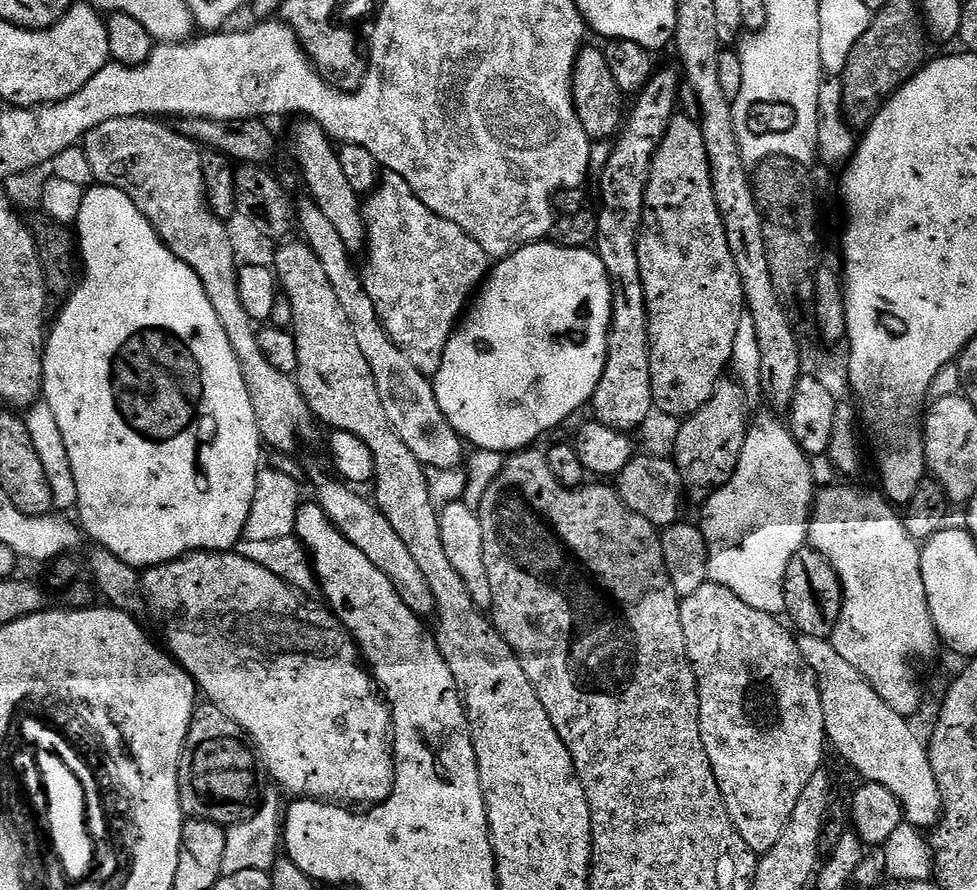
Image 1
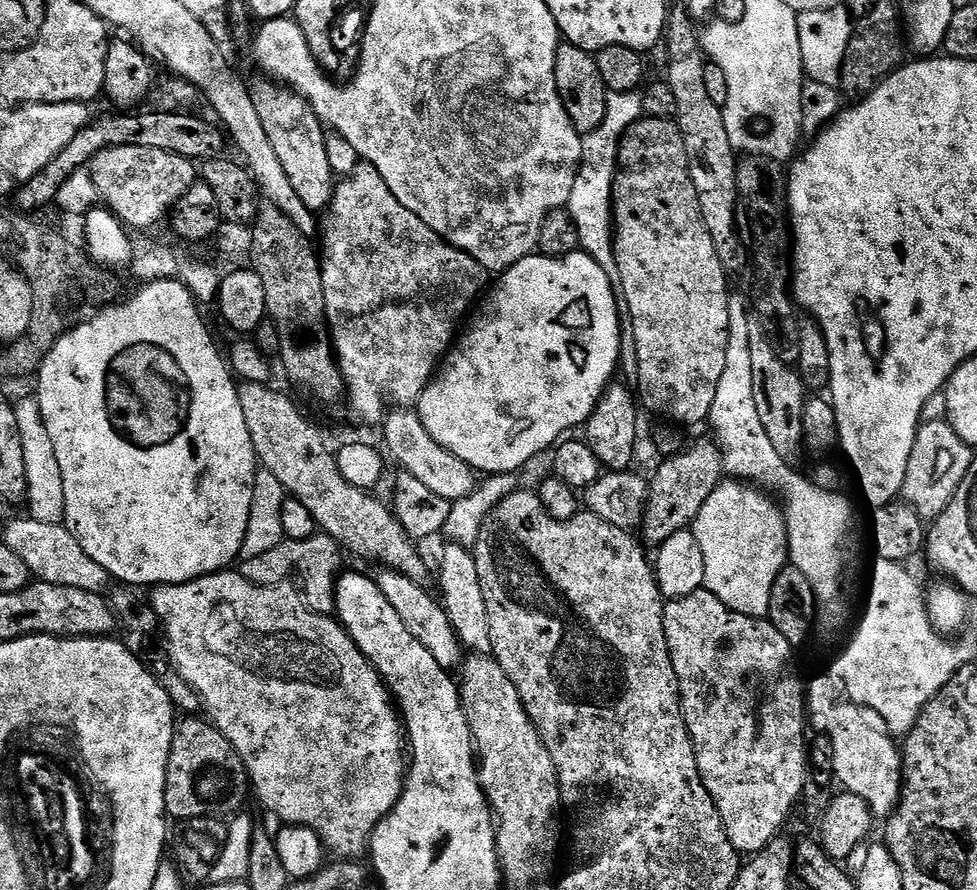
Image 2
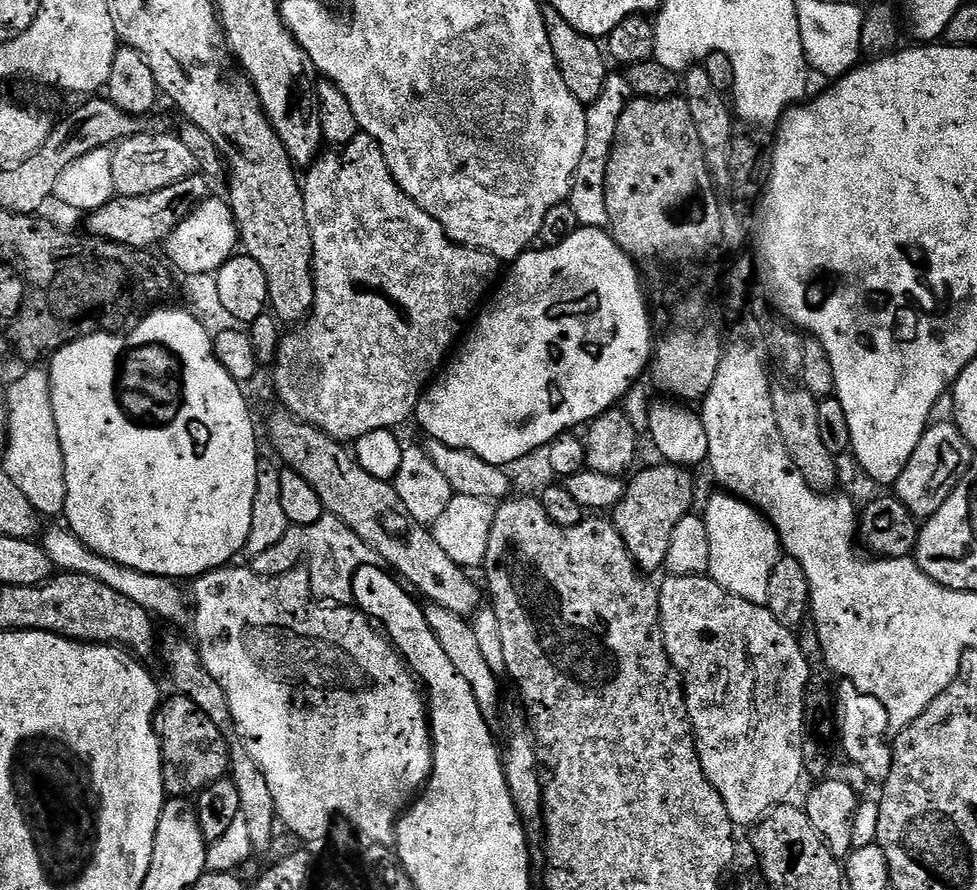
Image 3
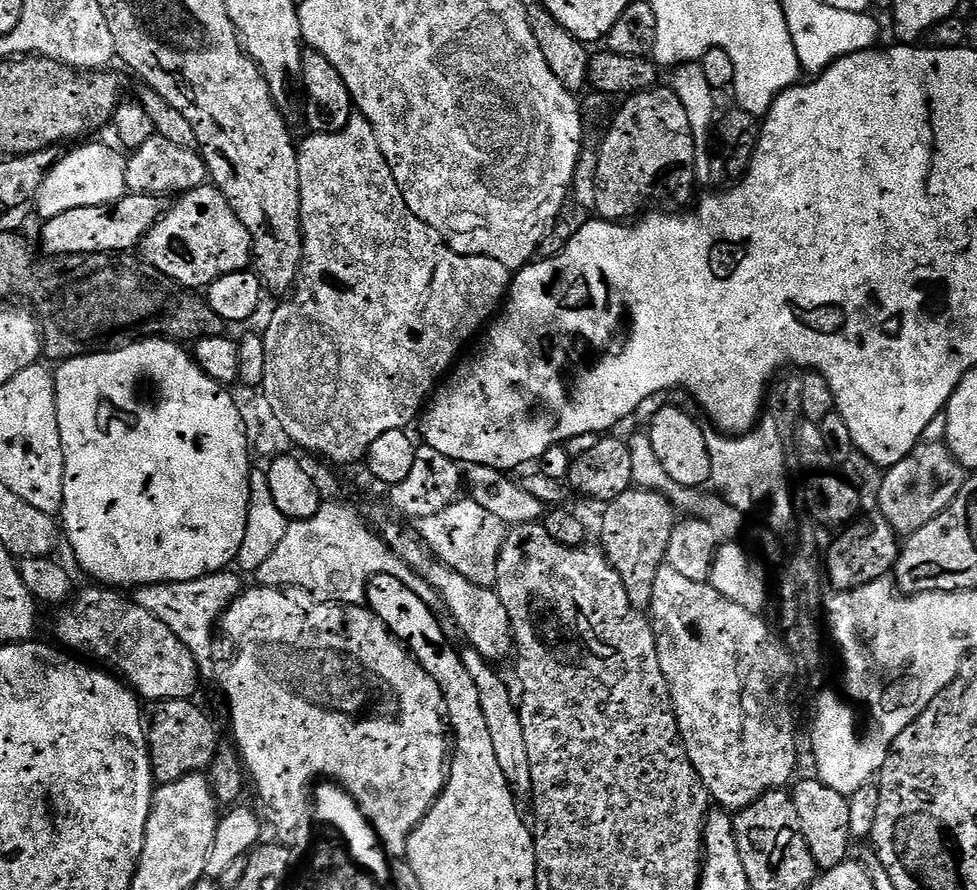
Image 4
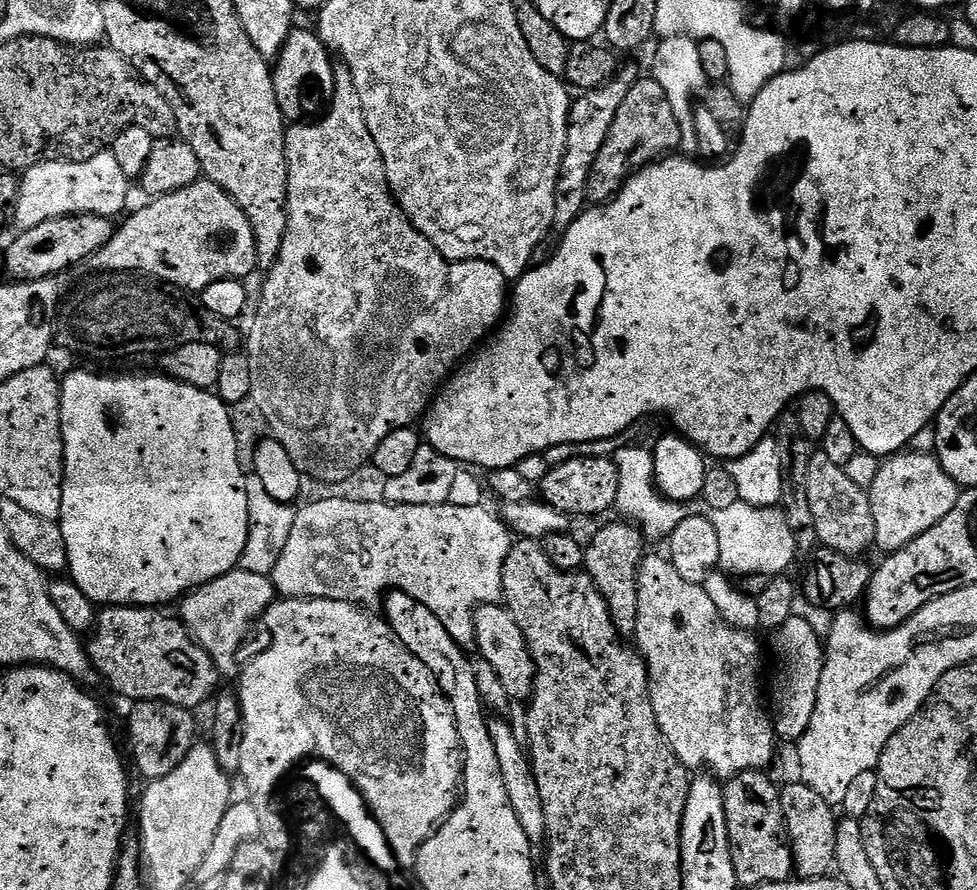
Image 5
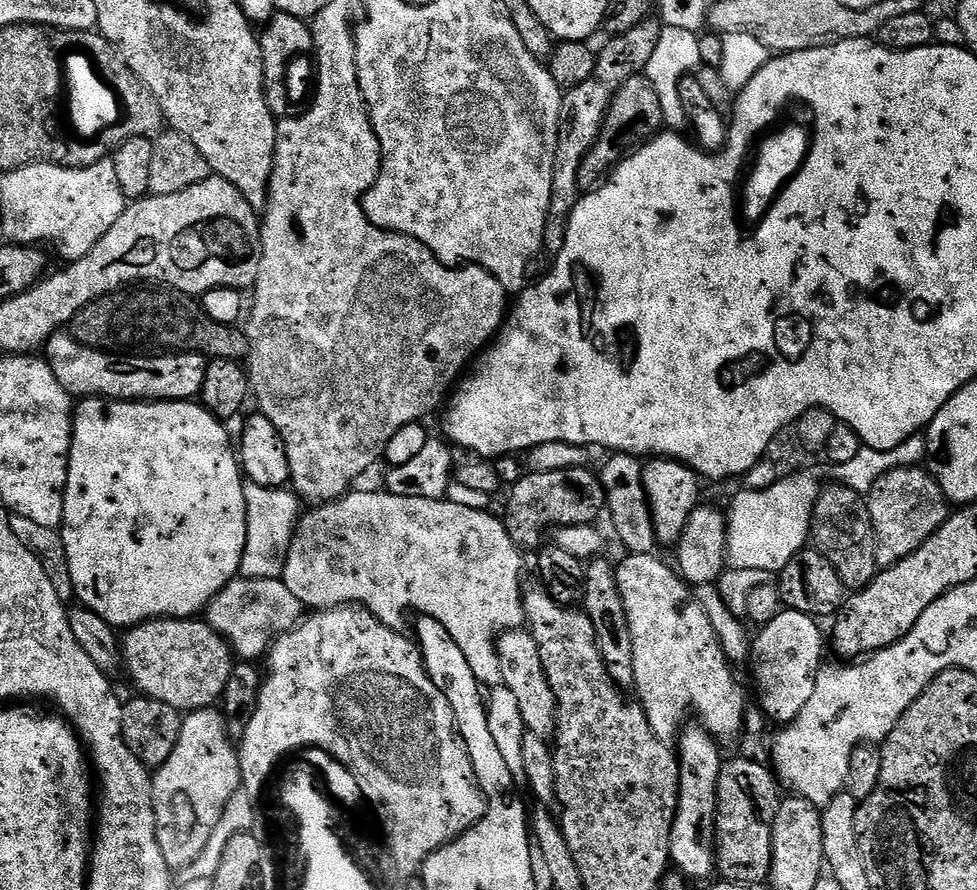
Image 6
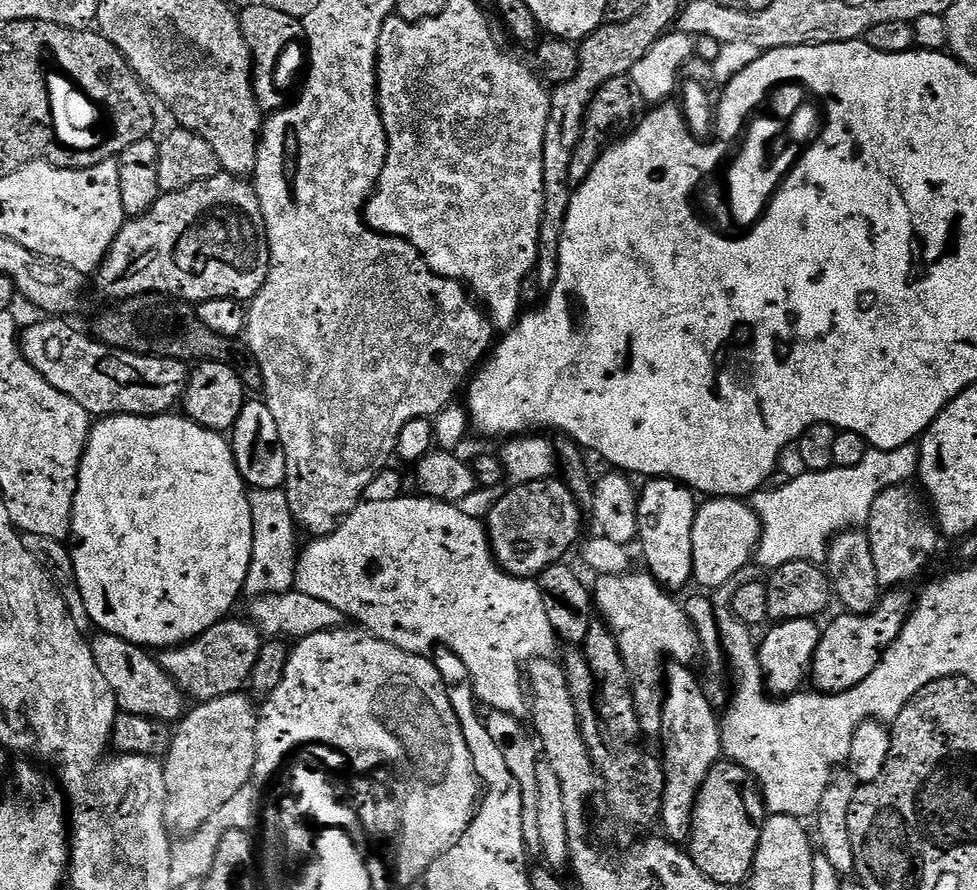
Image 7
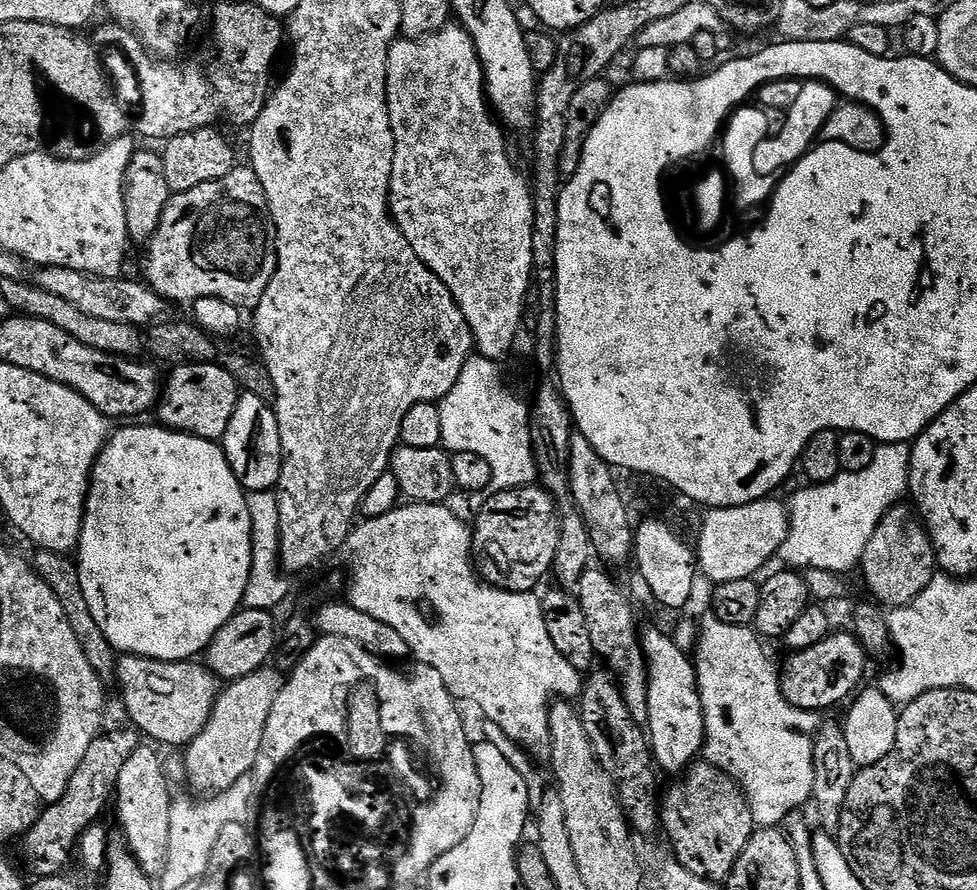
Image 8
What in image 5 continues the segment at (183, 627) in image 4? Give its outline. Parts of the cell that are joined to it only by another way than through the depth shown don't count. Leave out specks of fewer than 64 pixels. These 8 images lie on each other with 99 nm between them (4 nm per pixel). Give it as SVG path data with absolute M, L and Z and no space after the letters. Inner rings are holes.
M238 566L233 572L222 574L222 578L214 578L183 597L178 604L178 616L184 627L192 633L193 640L202 646L202 650L206 650L216 671L221 677L228 678L248 631L258 624L265 610L277 599L278 593L269 577L250 574Z

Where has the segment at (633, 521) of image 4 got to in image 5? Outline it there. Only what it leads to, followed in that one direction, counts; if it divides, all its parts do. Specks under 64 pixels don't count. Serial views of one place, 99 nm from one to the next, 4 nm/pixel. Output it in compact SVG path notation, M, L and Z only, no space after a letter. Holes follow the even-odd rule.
M619 522L620 524L608 524L605 528L600 528L592 536L592 541L587 541L584 549L583 571L588 573L588 577L598 586L606 606L610 610L612 625L622 638L632 638L636 635L636 623L638 622L638 570L640 562L646 555L646 541L640 534L639 528L635 524Z

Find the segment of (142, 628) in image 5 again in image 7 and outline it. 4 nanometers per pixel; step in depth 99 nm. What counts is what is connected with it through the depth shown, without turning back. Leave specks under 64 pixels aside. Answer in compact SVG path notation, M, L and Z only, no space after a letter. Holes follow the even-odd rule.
M222 619L187 644L159 653L158 661L164 672L180 687L181 693L192 695L193 701L207 702L240 692L248 683L254 662L258 662L262 643L260 629L247 619L232 619Z

